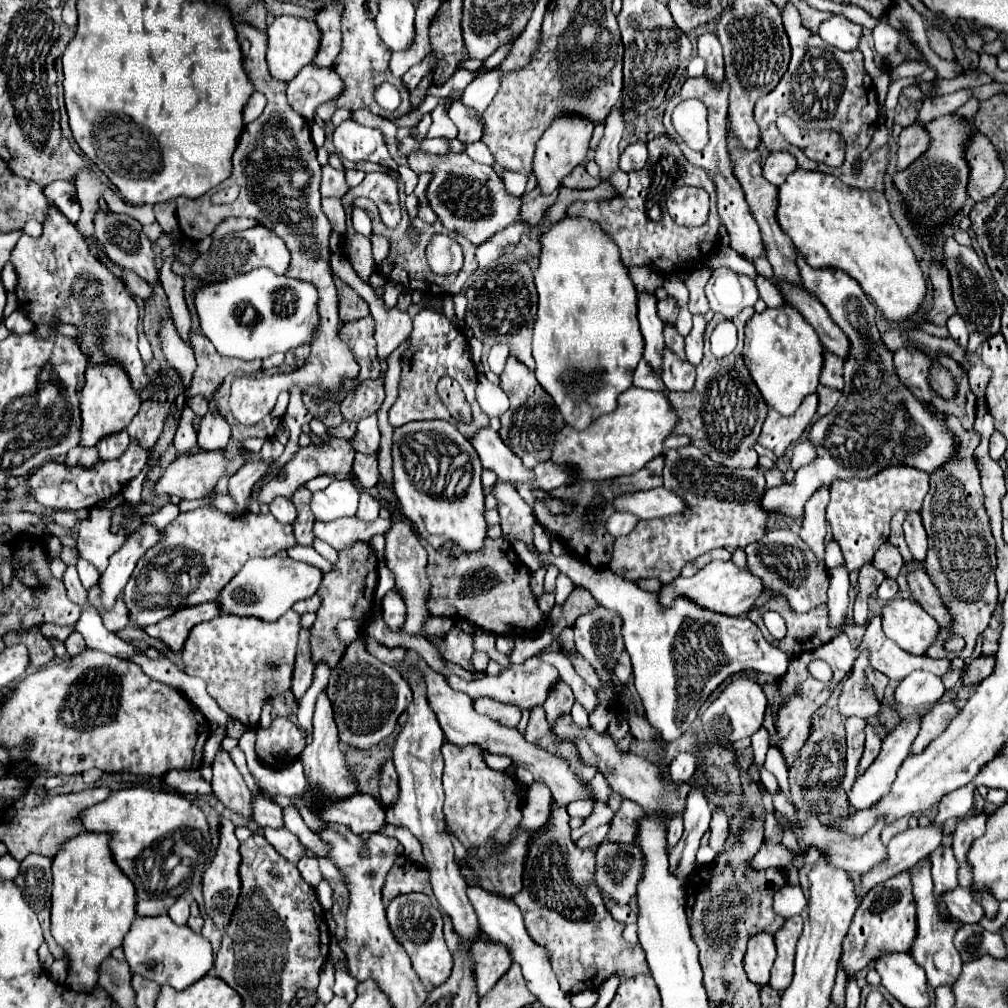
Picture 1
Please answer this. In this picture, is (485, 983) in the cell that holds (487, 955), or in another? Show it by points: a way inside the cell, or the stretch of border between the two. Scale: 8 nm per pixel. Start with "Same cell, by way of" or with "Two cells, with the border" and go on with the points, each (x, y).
Same cell, by way of (488, 969)

